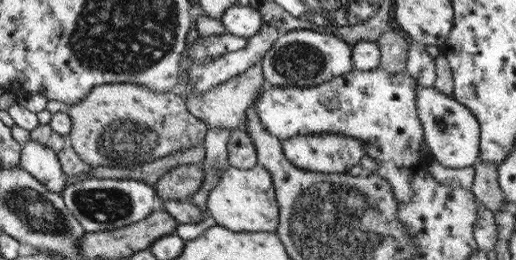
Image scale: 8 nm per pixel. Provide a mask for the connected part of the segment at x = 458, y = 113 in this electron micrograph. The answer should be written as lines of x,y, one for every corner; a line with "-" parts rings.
414,85
415,107
417,117
422,125
423,140
431,159
449,169
461,169
472,166
479,157
479,125
471,111
463,108
451,96
443,95
433,87

